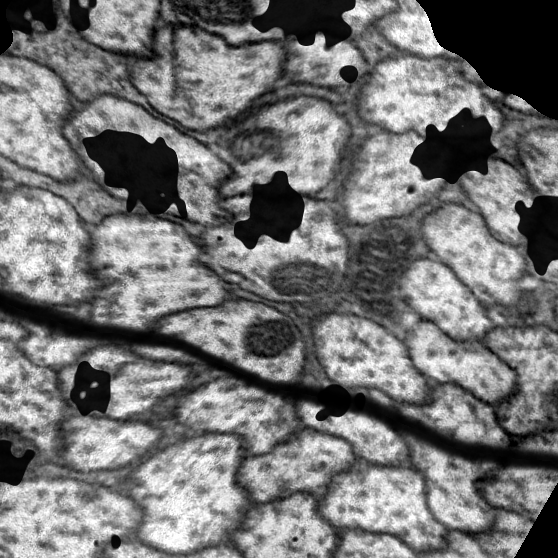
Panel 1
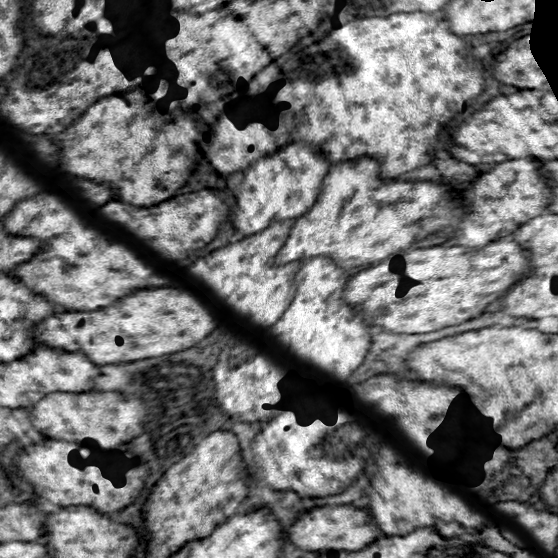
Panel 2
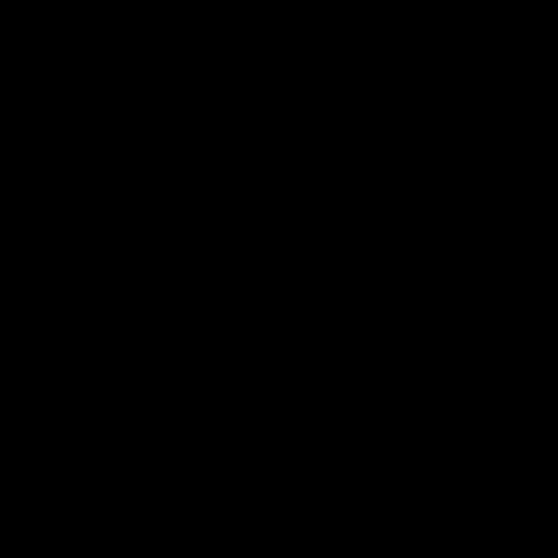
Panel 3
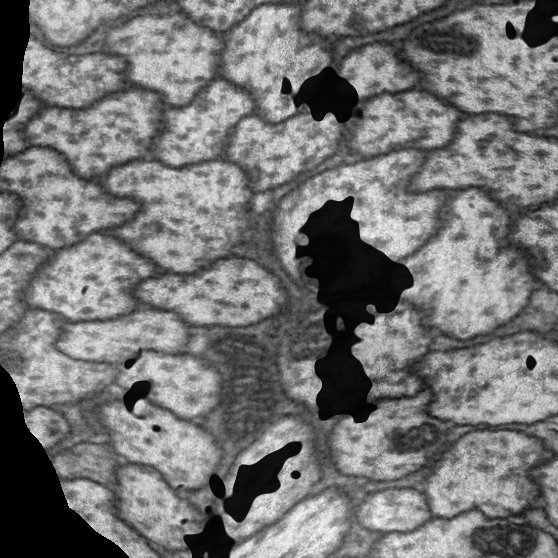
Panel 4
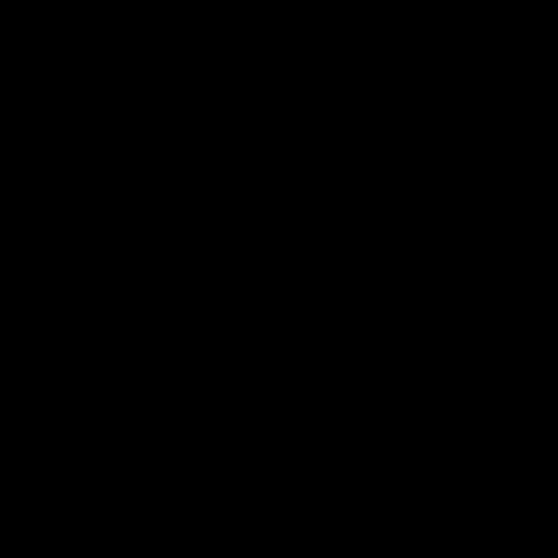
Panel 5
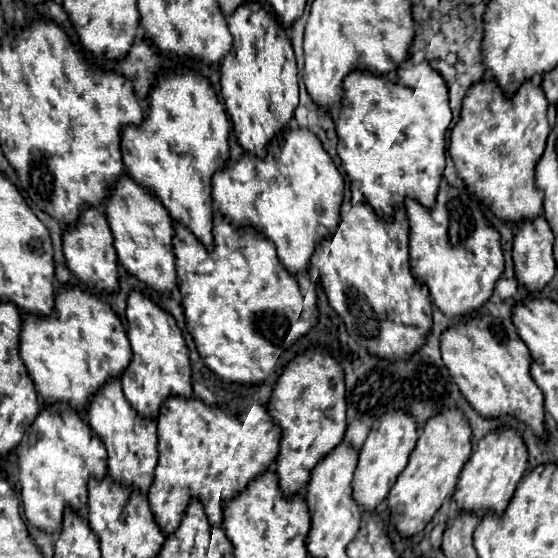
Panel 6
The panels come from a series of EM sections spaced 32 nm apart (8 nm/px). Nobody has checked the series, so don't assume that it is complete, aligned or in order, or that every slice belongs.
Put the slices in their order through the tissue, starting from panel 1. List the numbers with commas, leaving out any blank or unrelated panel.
1, 4, 2, 6

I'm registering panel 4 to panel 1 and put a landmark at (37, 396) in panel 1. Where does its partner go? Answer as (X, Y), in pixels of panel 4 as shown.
(466, 89)

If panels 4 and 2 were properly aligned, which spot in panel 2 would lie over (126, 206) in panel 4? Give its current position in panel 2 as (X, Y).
(32, 244)

